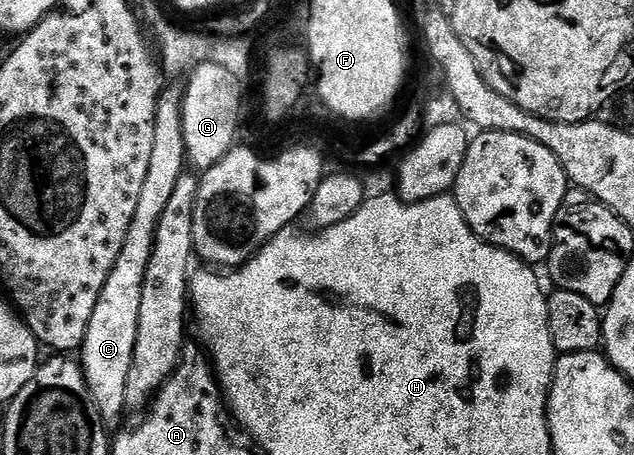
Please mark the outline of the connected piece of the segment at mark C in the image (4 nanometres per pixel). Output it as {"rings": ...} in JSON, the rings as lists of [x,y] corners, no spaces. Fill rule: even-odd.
{"rings":[[[168,86],[158,98],[156,120],[153,122],[151,163],[148,164],[148,173],[144,176],[140,196],[137,197],[136,212],[133,213],[132,222],[125,233],[124,245],[117,256],[116,264],[113,265],[112,272],[109,273],[108,280],[97,298],[82,347],[78,351],[89,396],[102,418],[103,425],[106,426],[116,423],[128,404],[124,393],[127,388],[128,368],[132,364],[135,352],[143,278],[146,275],[148,260],[151,259],[159,218],[167,207],[179,176],[184,172],[185,155],[182,92],[179,87],[176,89]]]}

